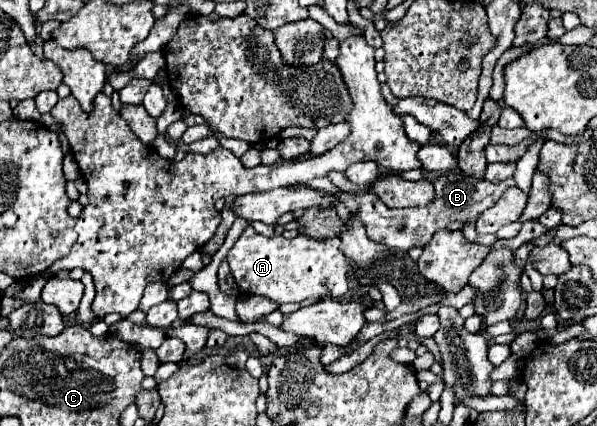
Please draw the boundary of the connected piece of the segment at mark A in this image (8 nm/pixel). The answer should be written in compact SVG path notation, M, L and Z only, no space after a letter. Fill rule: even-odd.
M248 226L228 252L228 264L242 294L264 296L278 304L302 302L310 296L336 300L348 292L348 268L338 236L326 240L304 234L292 240L286 240L282 235L266 238Z

